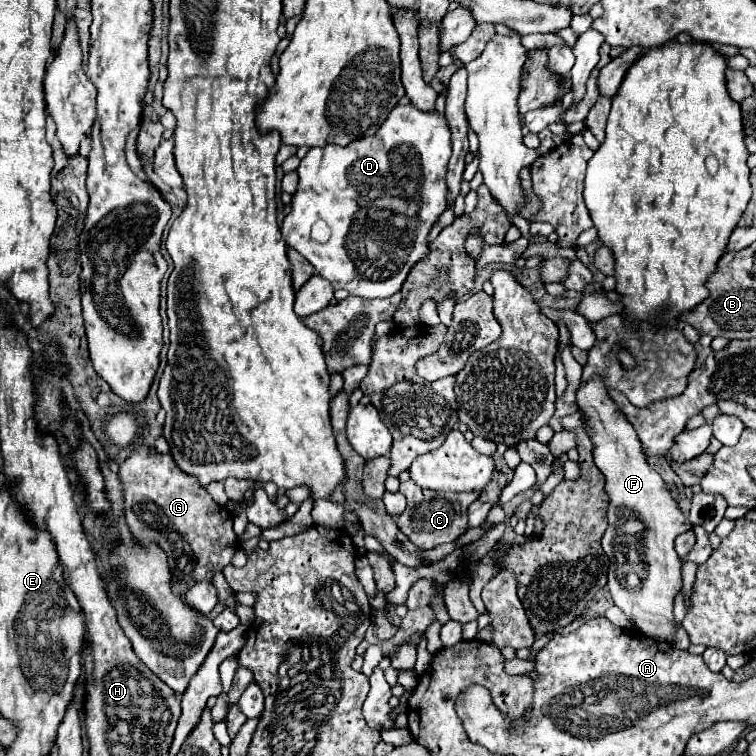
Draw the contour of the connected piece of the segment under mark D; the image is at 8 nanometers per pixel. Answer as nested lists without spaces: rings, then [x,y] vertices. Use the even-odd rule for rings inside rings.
[[[397,105],[395,109],[391,109],[387,121],[377,129],[377,133],[373,137],[363,137],[359,141],[351,141],[351,145],[347,145],[347,147],[325,145],[325,147],[309,149],[309,153],[301,159],[301,165],[297,167],[299,185],[297,185],[297,191],[293,195],[293,201],[291,201],[291,213],[283,219],[283,225],[281,225],[281,233],[283,233],[283,239],[287,241],[287,247],[293,247],[295,251],[299,251],[315,267],[315,273],[319,277],[327,279],[333,285],[334,290],[343,289],[350,295],[358,297],[389,297],[389,295],[397,293],[401,289],[407,273],[411,271],[411,267],[419,259],[425,257],[427,235],[431,231],[431,225],[439,219],[439,215],[443,213],[443,209],[447,205],[447,201],[445,201],[445,197],[447,197],[445,173],[447,173],[449,157],[451,157],[451,133],[449,133],[447,121],[439,113],[423,113],[413,105]],[[319,219],[327,221],[327,225],[331,227],[331,237],[327,243],[317,243],[311,237],[311,229]]]

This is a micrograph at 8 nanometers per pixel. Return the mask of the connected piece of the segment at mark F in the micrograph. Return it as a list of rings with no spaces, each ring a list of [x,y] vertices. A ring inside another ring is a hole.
[[[581,381],[575,395],[579,413],[583,413],[583,425],[593,441],[595,465],[607,479],[609,527],[603,535],[603,551],[609,557],[607,585],[613,601],[643,635],[671,643],[677,629],[673,603],[683,581],[683,561],[675,553],[673,541],[677,535],[689,531],[691,523],[665,489],[661,475],[649,467],[633,425],[623,413],[619,413],[619,409],[615,409],[615,403],[607,397],[607,389],[603,389],[599,381]]]

